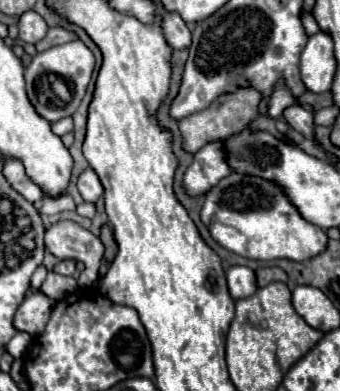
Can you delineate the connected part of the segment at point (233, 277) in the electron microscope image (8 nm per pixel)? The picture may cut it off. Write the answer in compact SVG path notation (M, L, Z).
M232 266L226 272L226 280L228 280L230 296L234 300L248 298L256 292L256 276L254 276L254 270L250 270L248 266Z

